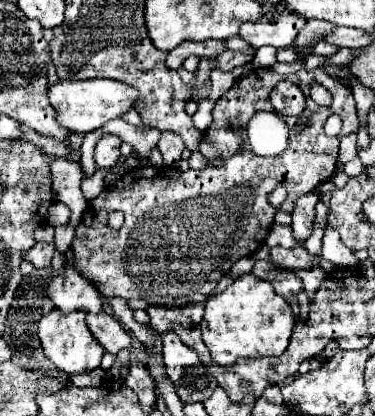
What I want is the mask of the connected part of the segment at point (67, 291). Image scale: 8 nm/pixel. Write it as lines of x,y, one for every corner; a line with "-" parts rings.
71,248
67,250
65,256
67,256
67,262
65,262
63,274
55,276
47,288
47,294
53,300
55,308
61,308
61,312
85,310
85,312
101,314
103,296
99,288
75,268
75,254

